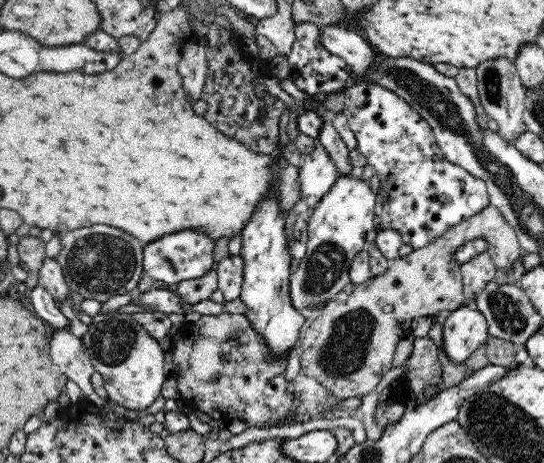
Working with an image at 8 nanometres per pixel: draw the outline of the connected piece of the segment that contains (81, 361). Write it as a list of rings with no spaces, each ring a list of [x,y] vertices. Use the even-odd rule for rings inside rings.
[[[69,326],[53,329],[51,342],[49,342],[53,362],[63,370],[63,374],[67,374],[77,384],[83,391],[84,398],[95,405],[105,405],[107,400],[99,398],[89,382],[94,373],[94,367],[84,351],[80,338],[72,334]]]

